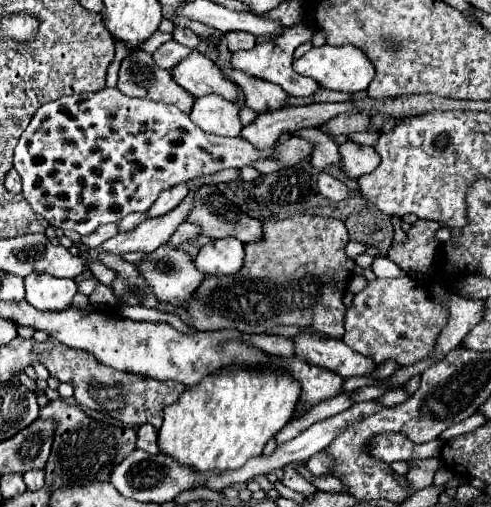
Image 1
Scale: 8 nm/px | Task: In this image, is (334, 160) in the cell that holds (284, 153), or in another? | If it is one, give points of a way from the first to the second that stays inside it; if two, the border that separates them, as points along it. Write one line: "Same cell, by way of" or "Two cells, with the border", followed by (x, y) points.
Two cells, with the border (292, 135), (304, 138), (313, 145), (313, 151), (311, 152), (309, 158)

